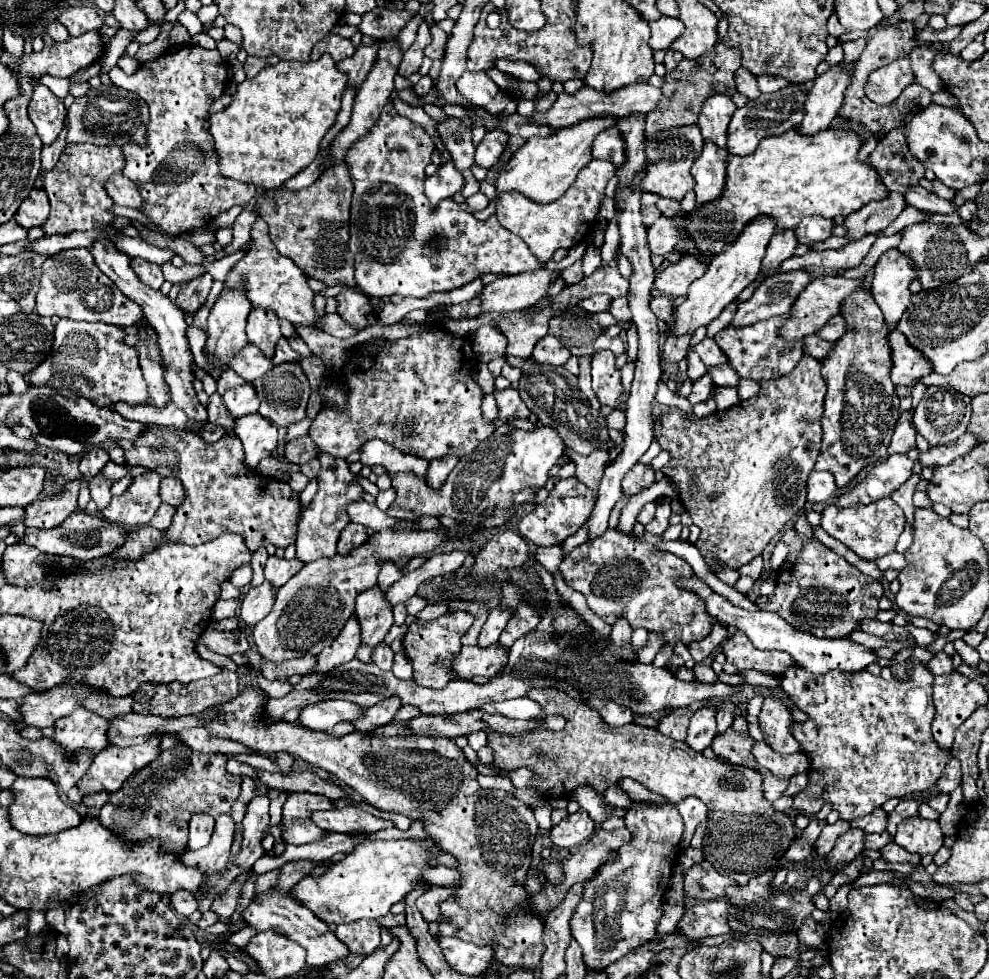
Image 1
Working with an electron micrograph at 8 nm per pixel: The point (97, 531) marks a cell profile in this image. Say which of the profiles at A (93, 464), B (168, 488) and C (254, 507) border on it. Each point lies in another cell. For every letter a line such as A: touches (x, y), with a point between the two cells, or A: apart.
A: apart
B: apart
C: touches (123, 545)

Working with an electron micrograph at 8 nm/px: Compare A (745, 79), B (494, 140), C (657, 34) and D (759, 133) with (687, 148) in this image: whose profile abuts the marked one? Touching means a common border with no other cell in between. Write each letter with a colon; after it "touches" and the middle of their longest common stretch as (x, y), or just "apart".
A: apart
B: apart
C: apart
D: apart

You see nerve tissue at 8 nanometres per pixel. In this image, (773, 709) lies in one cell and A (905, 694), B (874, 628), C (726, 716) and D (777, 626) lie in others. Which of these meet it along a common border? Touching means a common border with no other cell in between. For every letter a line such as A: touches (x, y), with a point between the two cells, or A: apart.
A: touches (793, 736)
B: apart
C: apart
D: apart

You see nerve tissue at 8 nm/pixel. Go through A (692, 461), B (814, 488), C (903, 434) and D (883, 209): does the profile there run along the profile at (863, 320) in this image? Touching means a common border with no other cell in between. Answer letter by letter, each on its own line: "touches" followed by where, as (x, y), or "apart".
A: touches (822, 413)
B: touches (830, 473)
C: touches (892, 435)
D: apart

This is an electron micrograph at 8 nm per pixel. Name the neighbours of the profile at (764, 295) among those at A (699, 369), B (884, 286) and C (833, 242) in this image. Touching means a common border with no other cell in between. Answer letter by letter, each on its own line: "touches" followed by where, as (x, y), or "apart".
A: apart
B: apart
C: apart

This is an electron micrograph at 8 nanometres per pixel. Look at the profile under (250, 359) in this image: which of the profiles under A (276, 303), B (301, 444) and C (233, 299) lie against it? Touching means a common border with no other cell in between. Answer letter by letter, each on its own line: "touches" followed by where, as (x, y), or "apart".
A: apart
B: apart
C: touches (237, 353)

